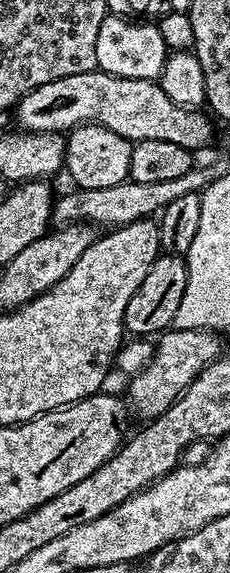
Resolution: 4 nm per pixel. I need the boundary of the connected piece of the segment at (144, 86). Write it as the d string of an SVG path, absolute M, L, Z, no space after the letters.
M100 71L83 75L67 75L63 79L55 79L51 83L43 83L35 87L17 102L16 113L17 121L21 124L18 126L26 133L51 131L68 134L69 130L76 129L79 125L102 125L115 131L115 135L123 135L123 139L134 143L143 139L163 139L167 143L179 143L179 147L190 151L203 148L213 137L213 125L209 122L210 114L201 109L184 109L171 103L171 99L167 99L167 95L157 81L123 79Z

